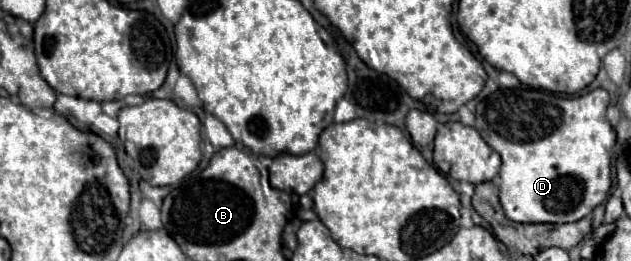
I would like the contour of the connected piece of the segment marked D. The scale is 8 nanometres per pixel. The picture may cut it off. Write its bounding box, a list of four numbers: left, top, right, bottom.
[475,87,615,223]

